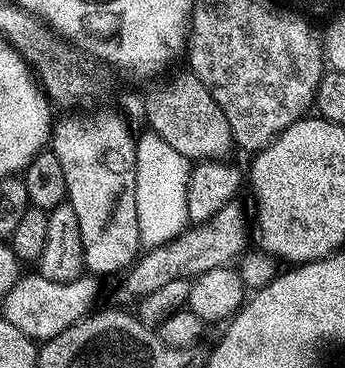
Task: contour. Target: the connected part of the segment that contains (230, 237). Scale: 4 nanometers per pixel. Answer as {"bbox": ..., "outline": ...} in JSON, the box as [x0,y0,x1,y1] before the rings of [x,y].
{"bbox":[127,199,252,299],"outline":[[[238,199],[230,201],[223,209],[216,211],[216,215],[208,223],[187,228],[168,244],[143,252],[128,270],[127,291],[134,299],[141,299],[152,295],[152,291],[160,291],[160,287],[172,283],[172,279],[193,279],[202,273],[225,269],[237,262],[247,252],[246,244],[250,237],[252,241],[252,225],[242,218],[240,202]]]}

